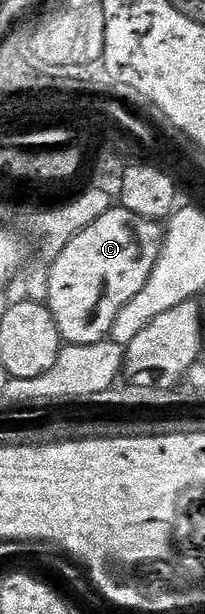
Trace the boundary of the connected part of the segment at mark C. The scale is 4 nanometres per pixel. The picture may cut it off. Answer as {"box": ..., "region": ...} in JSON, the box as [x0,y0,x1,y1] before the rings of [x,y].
{"box":[46,205,164,344],"region":[[[116,205],[69,240],[46,271],[49,292],[46,305],[64,343],[97,344],[110,335],[117,312],[145,288],[145,280],[149,280],[149,272],[153,272],[163,247],[164,233],[160,223]]]}

